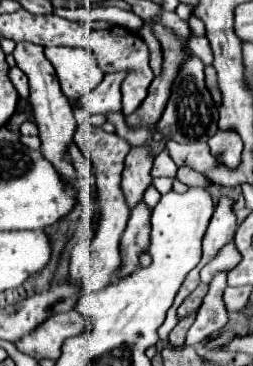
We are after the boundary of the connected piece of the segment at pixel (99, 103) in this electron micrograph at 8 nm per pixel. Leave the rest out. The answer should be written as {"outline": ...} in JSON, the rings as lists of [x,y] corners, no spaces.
{"outline":[[[121,73],[105,75],[99,87],[79,101],[85,113],[97,115],[97,113],[107,113],[107,111],[121,111],[121,91],[119,91],[121,79],[125,79],[125,75]]]}

